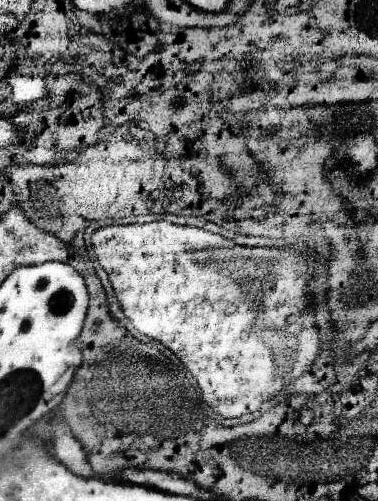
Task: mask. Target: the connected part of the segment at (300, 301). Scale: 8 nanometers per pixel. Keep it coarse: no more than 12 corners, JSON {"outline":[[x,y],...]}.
{"outline":[[165,220],[91,246],[133,326],[239,418],[321,352],[289,248]]}

